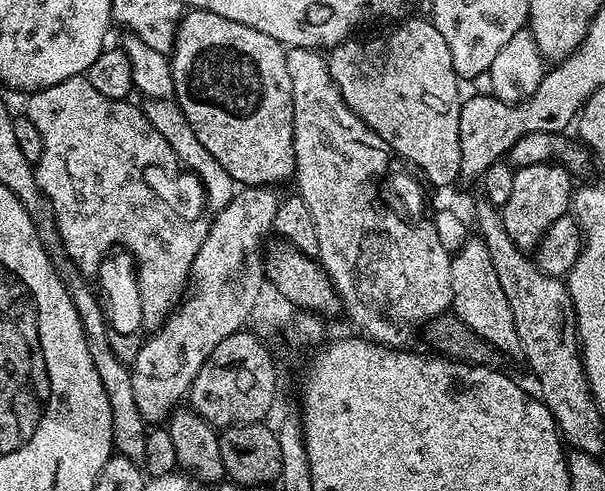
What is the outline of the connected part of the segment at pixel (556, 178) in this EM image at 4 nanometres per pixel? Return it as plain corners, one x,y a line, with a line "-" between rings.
553,162
538,163
534,167
522,167
514,172
514,192
502,206
504,230
519,249
535,250
540,244
542,235
547,231
554,219
565,216
569,212
570,202
574,196
573,174
563,165

